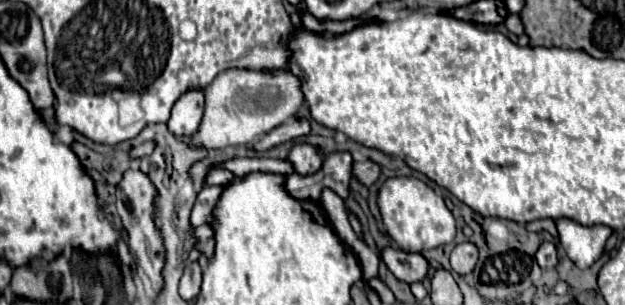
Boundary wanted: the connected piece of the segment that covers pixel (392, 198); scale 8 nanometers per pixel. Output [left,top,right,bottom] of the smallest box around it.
[378,177,456,251]

